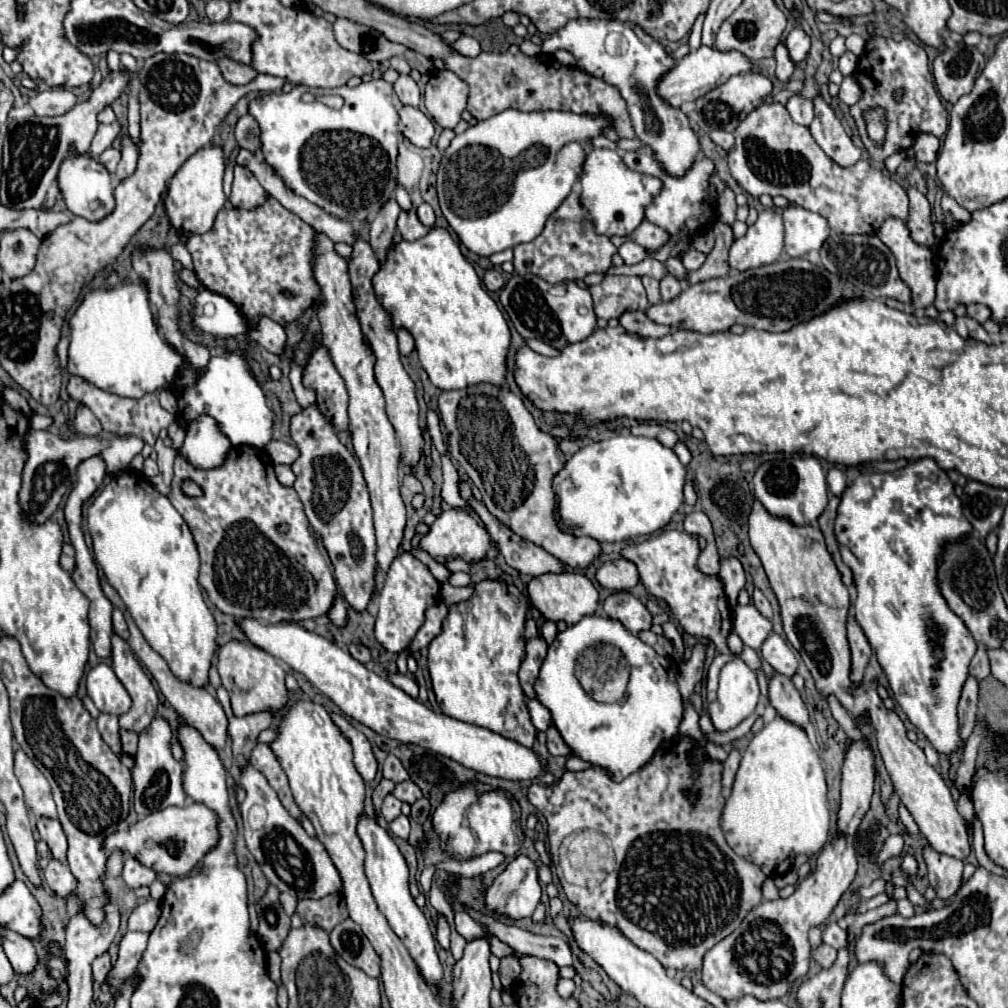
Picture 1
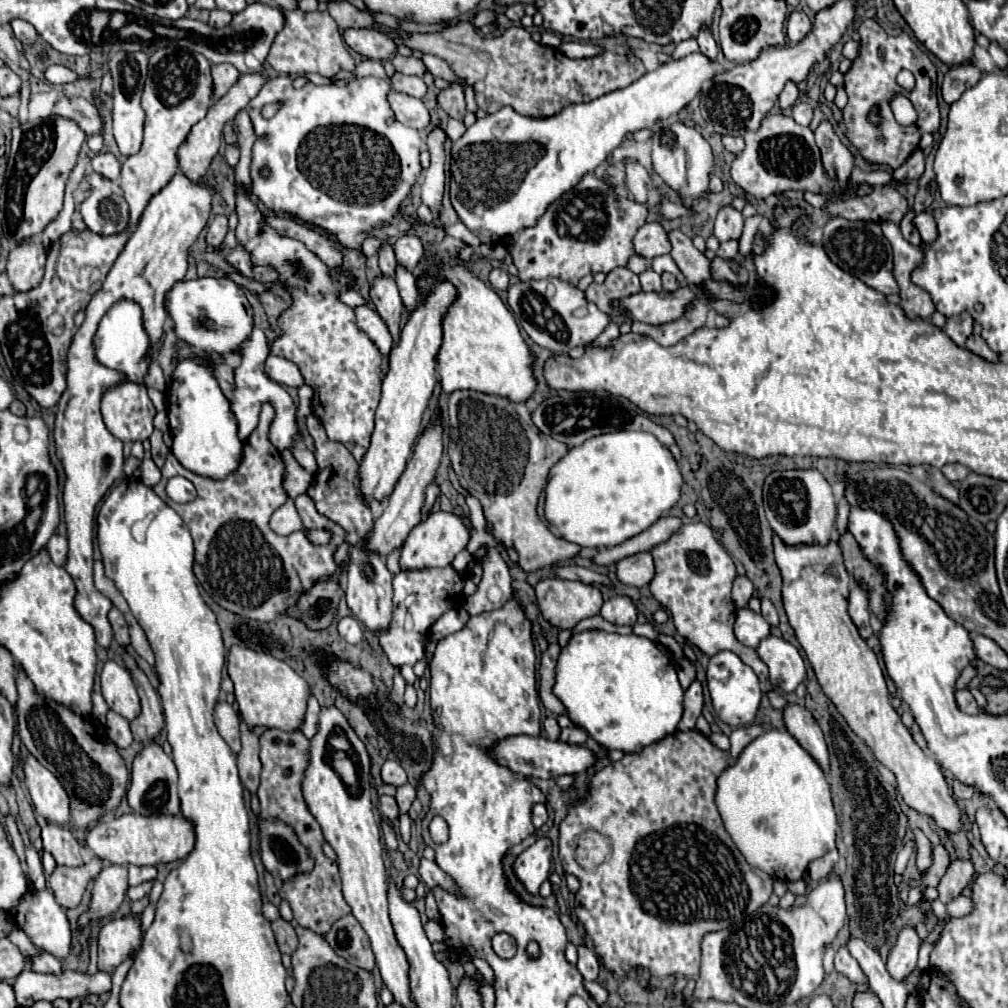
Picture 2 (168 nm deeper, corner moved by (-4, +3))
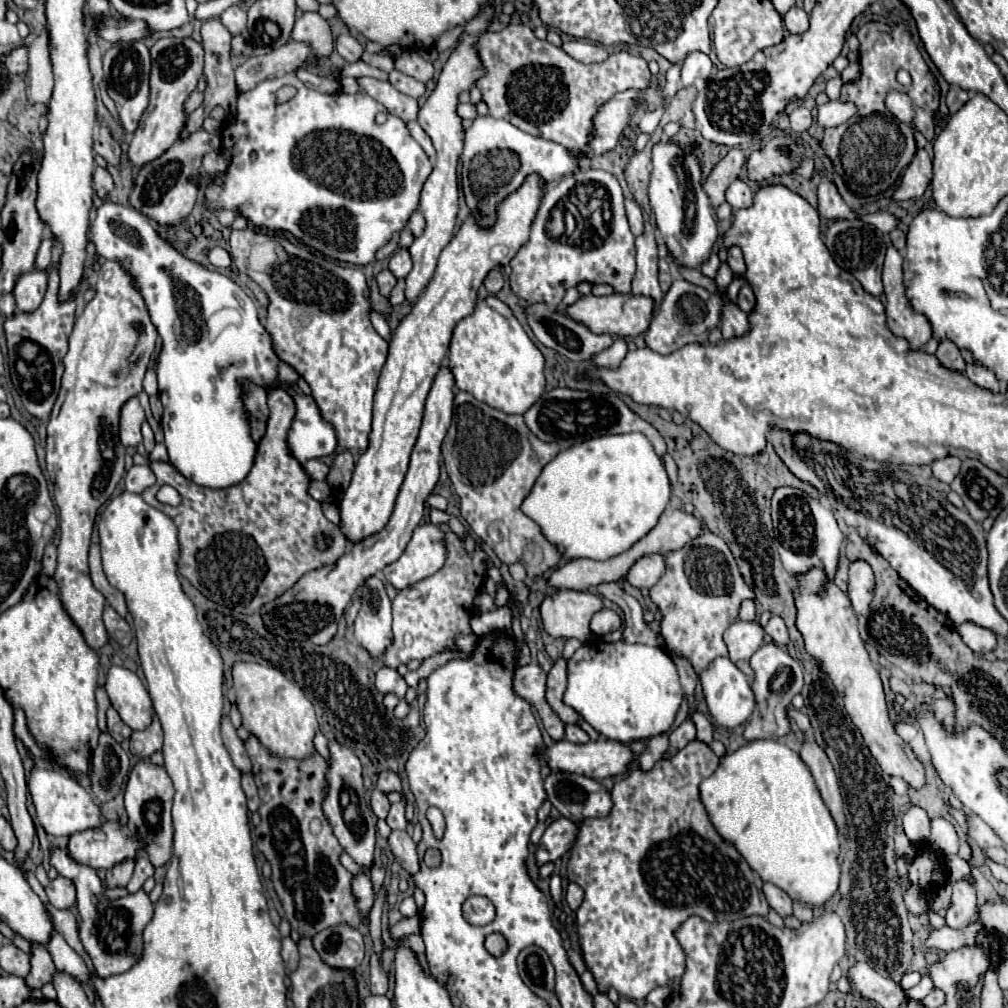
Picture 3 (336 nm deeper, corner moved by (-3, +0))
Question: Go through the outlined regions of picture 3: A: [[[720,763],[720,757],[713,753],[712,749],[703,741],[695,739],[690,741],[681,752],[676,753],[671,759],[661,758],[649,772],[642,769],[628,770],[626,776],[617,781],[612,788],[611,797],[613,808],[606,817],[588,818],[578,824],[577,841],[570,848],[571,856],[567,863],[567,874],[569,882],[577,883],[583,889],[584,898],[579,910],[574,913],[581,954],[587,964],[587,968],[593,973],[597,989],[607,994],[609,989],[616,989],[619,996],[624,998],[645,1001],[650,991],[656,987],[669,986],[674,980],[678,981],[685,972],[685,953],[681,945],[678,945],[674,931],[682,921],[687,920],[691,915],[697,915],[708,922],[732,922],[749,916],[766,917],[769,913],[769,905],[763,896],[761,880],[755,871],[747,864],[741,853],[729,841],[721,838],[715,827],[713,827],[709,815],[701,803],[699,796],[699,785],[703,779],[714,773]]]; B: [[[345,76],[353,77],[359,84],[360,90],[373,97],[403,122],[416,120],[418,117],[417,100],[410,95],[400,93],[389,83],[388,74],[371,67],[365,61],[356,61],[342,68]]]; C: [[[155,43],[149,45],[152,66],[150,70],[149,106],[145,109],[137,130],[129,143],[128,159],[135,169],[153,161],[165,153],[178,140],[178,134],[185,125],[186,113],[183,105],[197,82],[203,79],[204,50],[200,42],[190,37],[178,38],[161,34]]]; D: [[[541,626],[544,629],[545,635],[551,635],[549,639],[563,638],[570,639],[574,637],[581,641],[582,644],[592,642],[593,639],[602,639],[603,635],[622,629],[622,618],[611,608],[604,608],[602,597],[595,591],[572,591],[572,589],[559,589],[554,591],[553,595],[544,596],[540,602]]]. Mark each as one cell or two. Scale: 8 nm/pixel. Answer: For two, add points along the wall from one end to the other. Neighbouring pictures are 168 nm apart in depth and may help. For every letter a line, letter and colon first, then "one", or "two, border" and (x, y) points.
A: one
B: two, border (356, 80), (360, 76), (387, 80)
C: one
D: two, border (604, 608), (599, 610), (589, 621), (589, 632), (594, 638)

